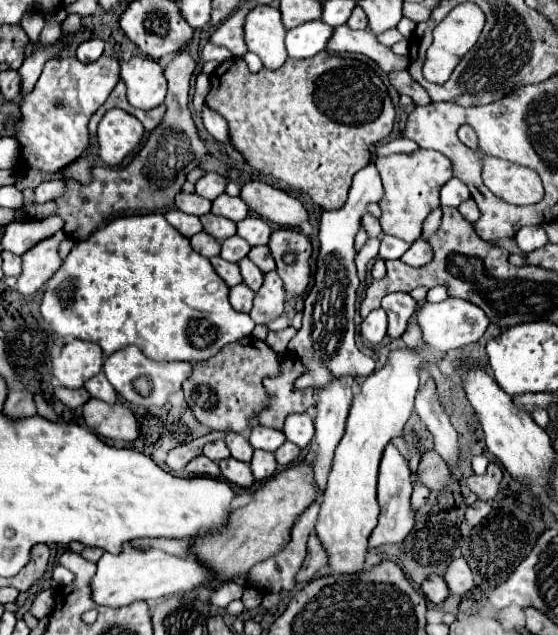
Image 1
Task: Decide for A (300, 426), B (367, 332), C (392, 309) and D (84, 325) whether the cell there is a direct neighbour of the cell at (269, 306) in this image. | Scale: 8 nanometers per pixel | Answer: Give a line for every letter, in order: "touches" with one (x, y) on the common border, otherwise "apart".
A: apart
B: apart
C: apart
D: touches (252, 319)

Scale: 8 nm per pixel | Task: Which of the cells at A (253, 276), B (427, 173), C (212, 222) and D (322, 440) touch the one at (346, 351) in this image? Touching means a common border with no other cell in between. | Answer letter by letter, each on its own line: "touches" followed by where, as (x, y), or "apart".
A: apart
B: touches (380, 179)
C: apart
D: touches (337, 377)

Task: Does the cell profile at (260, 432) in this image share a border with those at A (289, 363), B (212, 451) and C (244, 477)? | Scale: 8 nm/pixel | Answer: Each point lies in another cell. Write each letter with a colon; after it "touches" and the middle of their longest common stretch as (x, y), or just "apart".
A: touches (271, 426)
B: apart
C: apart

